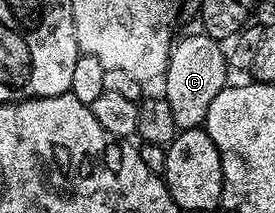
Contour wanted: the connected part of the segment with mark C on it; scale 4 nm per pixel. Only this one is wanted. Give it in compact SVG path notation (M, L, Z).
M198 32L198 34L189 34L186 38L178 37L173 49L170 50L169 66L163 75L163 83L165 82L163 97L165 103L171 108L171 116L175 116L178 131L204 127L207 108L211 108L211 100L215 100L215 96L219 96L219 92L225 89L227 85L225 77L230 77L231 71L227 65L226 51L223 46L221 50L221 46L222 43L210 34Z

